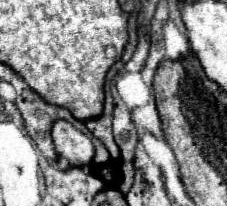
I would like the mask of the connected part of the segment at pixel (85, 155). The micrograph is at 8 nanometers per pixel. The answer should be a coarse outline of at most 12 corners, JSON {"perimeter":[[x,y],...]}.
{"perimeter":[[70,122],[52,128],[56,152],[88,166],[94,144]]}

